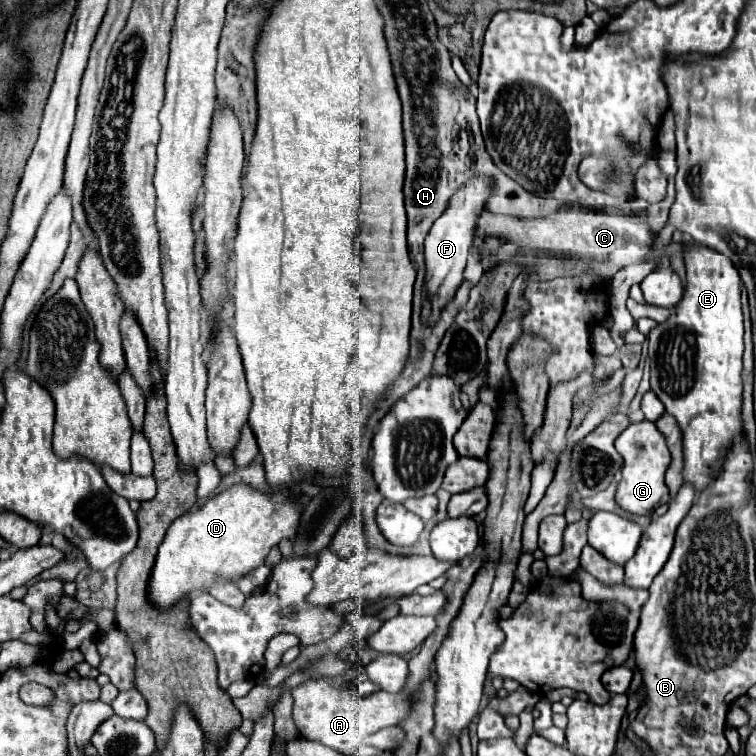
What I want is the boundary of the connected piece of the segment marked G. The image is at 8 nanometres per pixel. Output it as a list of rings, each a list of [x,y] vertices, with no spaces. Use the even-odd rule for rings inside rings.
[[[649,420],[631,424],[629,428],[625,428],[619,434],[619,438],[615,440],[615,448],[623,456],[623,478],[617,486],[615,502],[625,512],[637,514],[637,516],[653,514],[659,506],[667,504],[669,502],[669,490],[663,482],[663,476],[665,476],[665,470],[671,462],[671,454],[667,450],[663,434],[659,434],[655,424]]]

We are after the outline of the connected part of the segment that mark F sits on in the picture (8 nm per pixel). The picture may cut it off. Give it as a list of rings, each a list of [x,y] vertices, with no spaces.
[[[471,178],[463,184],[463,188],[451,198],[449,208],[435,220],[427,238],[425,238],[425,296],[427,298],[453,298],[455,290],[463,282],[465,262],[471,250],[471,230],[475,228],[475,218],[483,212],[485,200],[491,194],[489,178]]]

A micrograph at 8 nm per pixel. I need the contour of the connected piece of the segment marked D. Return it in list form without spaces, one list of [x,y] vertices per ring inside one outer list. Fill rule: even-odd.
[[[233,486],[213,496],[197,512],[183,514],[169,526],[149,576],[147,600],[167,610],[191,594],[209,592],[219,580],[237,582],[259,568],[283,538],[295,540],[297,524],[299,500],[295,498],[273,500],[249,486]]]

